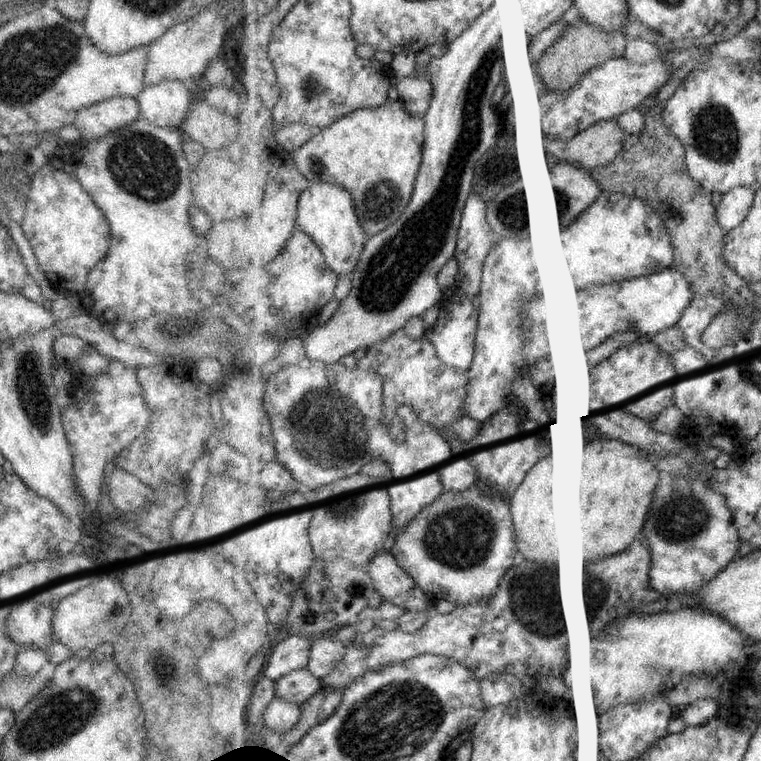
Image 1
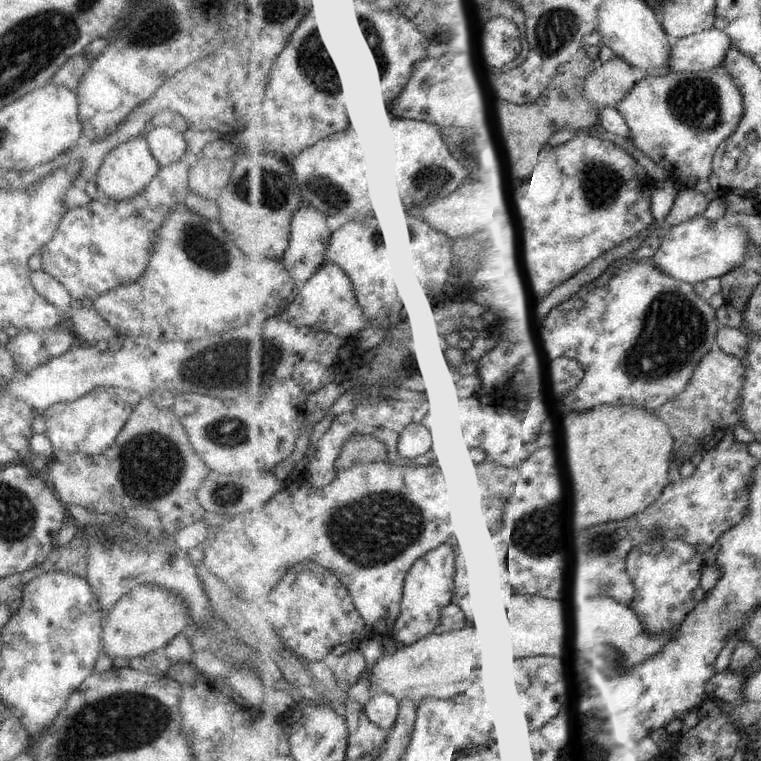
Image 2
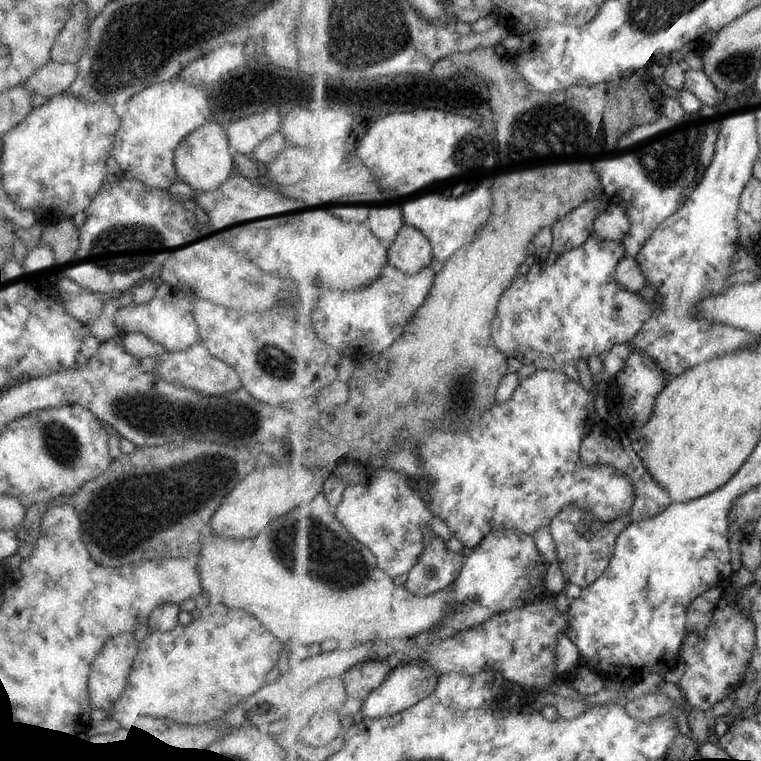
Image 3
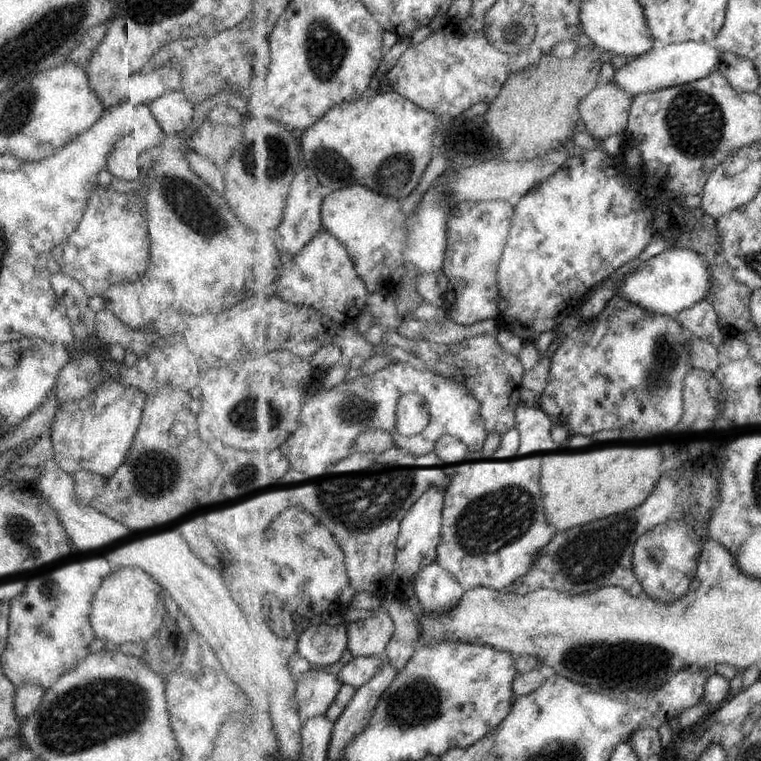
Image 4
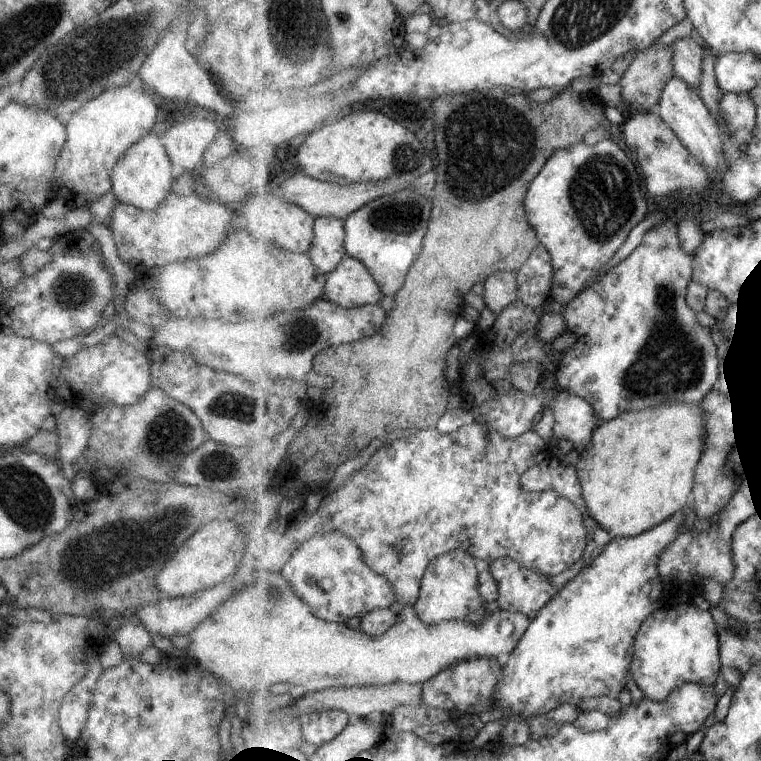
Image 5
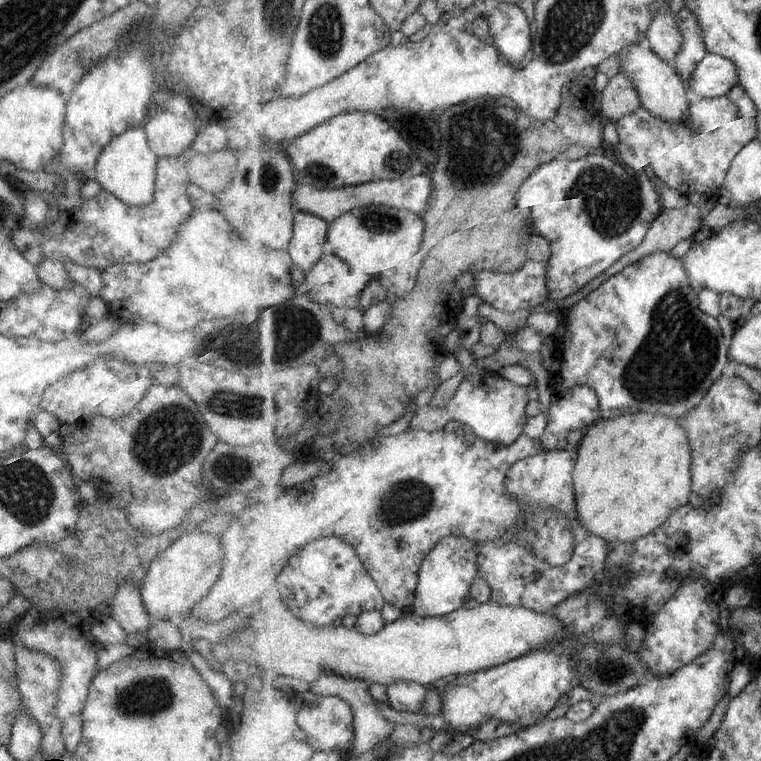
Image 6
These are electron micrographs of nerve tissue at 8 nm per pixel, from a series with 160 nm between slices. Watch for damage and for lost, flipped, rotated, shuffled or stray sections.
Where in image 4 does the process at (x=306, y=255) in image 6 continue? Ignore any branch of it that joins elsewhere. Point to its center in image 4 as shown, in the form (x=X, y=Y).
(x=304, y=215)

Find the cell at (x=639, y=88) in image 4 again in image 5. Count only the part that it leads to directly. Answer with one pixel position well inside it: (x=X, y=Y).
(x=737, y=73)

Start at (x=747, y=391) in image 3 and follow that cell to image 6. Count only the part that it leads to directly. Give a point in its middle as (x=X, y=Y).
(x=633, y=472)

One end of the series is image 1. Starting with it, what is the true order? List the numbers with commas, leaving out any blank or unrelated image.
1, 4, 2, 6, 5, 3

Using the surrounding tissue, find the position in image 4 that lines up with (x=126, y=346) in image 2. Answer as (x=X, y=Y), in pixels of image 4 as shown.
(x=137, y=348)

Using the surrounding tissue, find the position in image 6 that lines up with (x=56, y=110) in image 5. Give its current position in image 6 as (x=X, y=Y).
(x=48, y=114)

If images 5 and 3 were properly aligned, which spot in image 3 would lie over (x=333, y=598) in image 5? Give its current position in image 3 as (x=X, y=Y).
(x=373, y=552)

